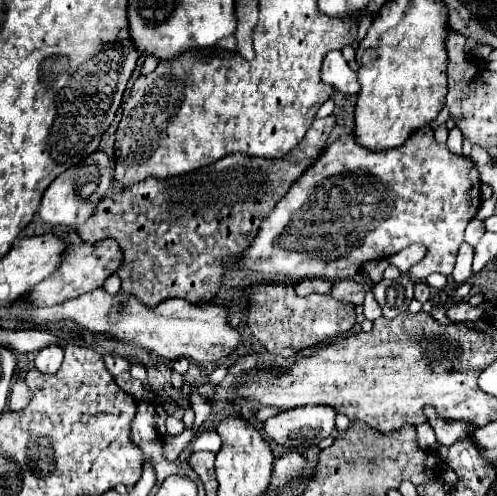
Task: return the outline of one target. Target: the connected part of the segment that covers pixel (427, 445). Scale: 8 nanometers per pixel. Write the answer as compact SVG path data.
M422 423L416 427L416 439L418 439L418 447L422 447L422 451L430 451L436 443L436 435L434 429L428 423Z

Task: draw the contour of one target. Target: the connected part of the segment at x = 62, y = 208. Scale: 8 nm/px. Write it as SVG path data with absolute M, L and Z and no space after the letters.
M96 151L90 157L86 157L80 165L70 167L50 183L50 187L42 197L38 213L44 223L64 225L76 231L78 225L84 225L90 219L90 215L94 215L94 207L98 207L100 199L104 197L110 185L112 185L112 163L104 151Z

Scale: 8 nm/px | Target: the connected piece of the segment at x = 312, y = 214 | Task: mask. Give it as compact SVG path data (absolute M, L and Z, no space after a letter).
M424 127L420 131L416 131L402 147L396 147L396 149L390 149L390 151L382 151L382 153L372 153L372 151L366 151L362 147L358 147L358 143L354 141L352 135L344 135L340 137L338 141L334 141L324 153L322 157L308 169L302 173L302 177L290 187L290 191L282 197L282 201L278 203L278 207L264 219L256 239L250 243L250 247L244 251L244 255L240 259L234 259L228 263L228 267L236 267L238 263L242 263L244 267L252 269L252 271L260 271L260 273L282 273L286 275L288 279L302 279L302 277L324 277L324 279L330 279L330 281L340 281L340 279L350 279L354 277L360 267L366 263L366 261L374 261L374 259L386 259L402 249L406 249L408 245L412 243L422 243L426 245L426 255L422 261L418 261L411 267L408 274L413 282L425 281L428 275L432 273L442 273L442 275L450 275L452 269L454 269L454 261L456 261L456 253L458 253L458 247L462 245L464 241L464 229L468 225L468 221L476 215L480 207L480 175L478 175L478 169L476 165L466 159L466 157L458 157L458 155L452 155L448 151L446 145L438 143L434 139L434 131L432 127Z

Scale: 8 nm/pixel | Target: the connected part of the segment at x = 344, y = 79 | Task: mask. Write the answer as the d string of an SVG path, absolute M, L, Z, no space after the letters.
M330 51L322 63L322 81L332 85L336 91L346 95L356 95L360 91L356 73L348 67L340 51Z

